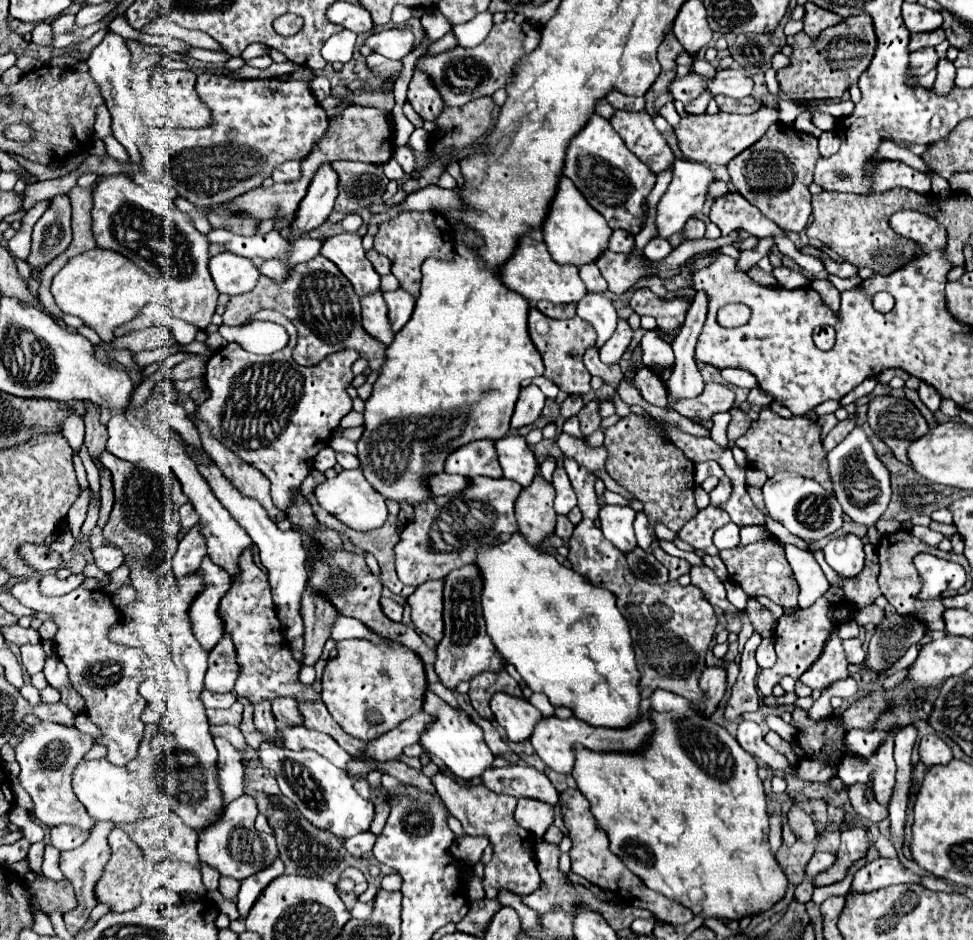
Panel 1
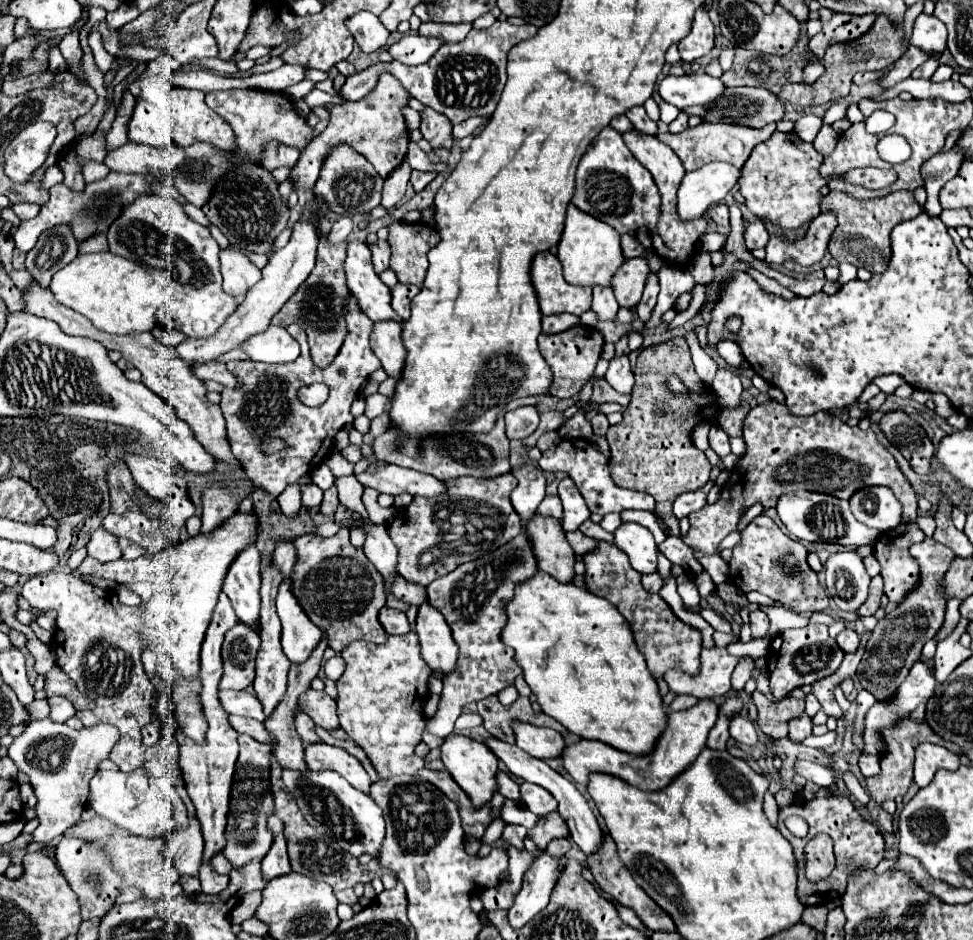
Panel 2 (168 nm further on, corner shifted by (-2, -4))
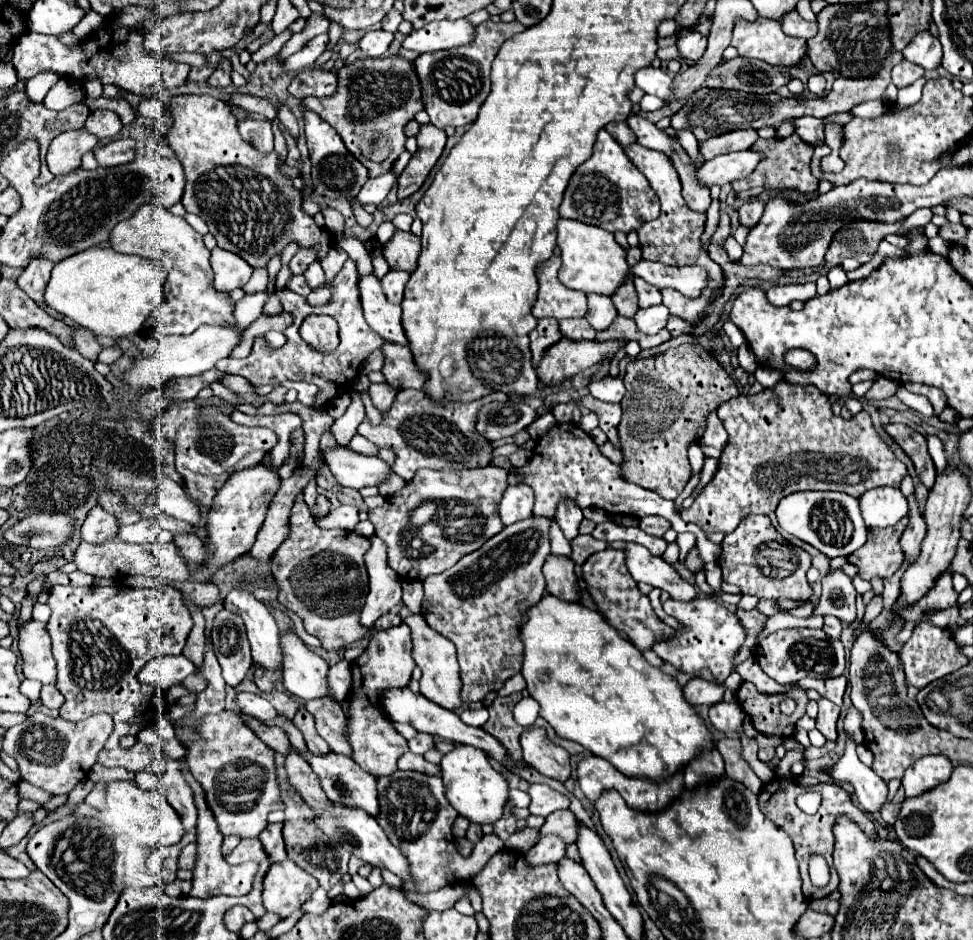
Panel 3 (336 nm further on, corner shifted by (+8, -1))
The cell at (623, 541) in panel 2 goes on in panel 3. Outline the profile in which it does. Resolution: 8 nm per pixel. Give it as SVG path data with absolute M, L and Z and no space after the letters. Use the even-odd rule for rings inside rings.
M630 541L626 543L624 553L628 571L636 581L644 581L652 587L668 591L670 597L680 601L692 601L698 595L696 587L684 581L672 565L662 561L662 557L654 557L652 553L648 553L648 549L644 549L642 545Z

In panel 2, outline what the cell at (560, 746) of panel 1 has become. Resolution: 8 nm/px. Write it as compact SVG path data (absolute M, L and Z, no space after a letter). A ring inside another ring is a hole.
M708 698L698 700L698 704L694 708L670 714L666 732L662 734L662 740L658 740L658 748L650 756L642 756L640 760L636 760L636 756L618 752L616 748L610 748L608 744L594 742L594 740L580 740L578 744L566 746L566 750L562 754L562 762L564 762L564 768L570 774L570 778L584 786L588 784L590 774L602 772L602 774L616 776L638 790L656 792L656 790L666 788L678 774L682 774L684 770L688 770L694 764L698 754L706 746L708 732L716 724L716 718L718 718L718 706Z

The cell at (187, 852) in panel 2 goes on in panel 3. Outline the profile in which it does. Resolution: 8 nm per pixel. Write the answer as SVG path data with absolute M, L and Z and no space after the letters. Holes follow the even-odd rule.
M168 761L164 777L158 783L158 789L168 797L168 803L180 815L184 831L186 833L192 831L196 827L196 807L194 807L192 789L184 781L184 777L180 773L180 763L178 761Z

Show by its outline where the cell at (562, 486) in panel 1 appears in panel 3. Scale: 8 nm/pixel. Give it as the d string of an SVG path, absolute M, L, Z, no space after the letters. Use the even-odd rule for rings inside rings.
M564 499L564 501L560 501L554 519L560 525L564 537L570 541L570 539L574 539L578 535L578 525L582 521L582 509L574 501Z

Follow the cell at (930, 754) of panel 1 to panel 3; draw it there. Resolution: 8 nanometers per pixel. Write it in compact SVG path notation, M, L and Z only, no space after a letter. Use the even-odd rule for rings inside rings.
M924 755L910 765L902 777L902 787L906 789L906 797L916 797L938 783L946 781L952 773L952 763L940 755Z

